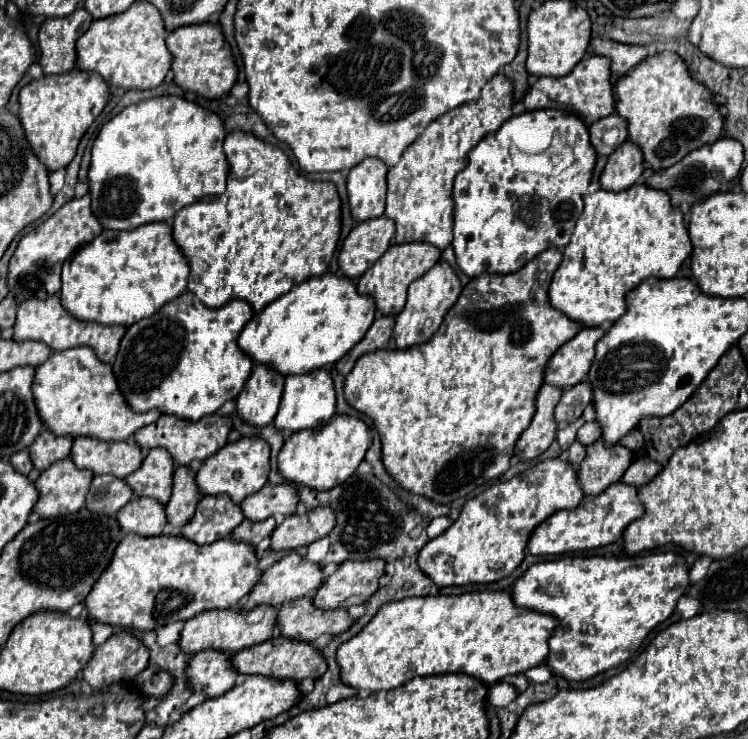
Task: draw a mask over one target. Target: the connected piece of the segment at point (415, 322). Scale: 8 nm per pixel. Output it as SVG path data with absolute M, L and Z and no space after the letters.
M438 262L436 266L430 268L430 272L416 278L408 288L408 302L406 302L404 310L396 318L396 326L394 326L396 346L410 348L414 344L428 342L432 338L432 334L440 328L446 312L452 308L452 304L456 304L460 292L462 292L462 284L460 284L454 268L448 262Z

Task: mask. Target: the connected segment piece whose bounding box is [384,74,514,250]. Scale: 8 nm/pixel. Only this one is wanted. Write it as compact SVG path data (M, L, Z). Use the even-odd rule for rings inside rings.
M496 74L482 90L480 98L462 104L460 108L454 108L452 112L446 112L438 120L434 120L424 134L412 142L412 146L404 152L400 162L390 168L388 172L388 200L386 200L386 212L384 216L396 222L396 234L394 242L428 242L436 248L444 250L452 242L452 216L454 216L454 204L452 204L452 184L456 174L466 166L468 152L490 132L496 132L510 116L512 116L512 96L514 96L514 84L504 74Z

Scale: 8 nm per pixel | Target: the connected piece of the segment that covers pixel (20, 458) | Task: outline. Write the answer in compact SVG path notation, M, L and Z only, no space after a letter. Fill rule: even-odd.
M20 450L20 452L16 452L12 458L10 458L10 464L20 472L20 474L30 474L32 472L32 460L30 460L30 456L28 456L28 450Z

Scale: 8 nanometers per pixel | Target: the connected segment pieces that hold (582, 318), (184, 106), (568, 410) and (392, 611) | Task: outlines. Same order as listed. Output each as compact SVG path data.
M632 184L628 190L620 192L598 190L584 196L584 212L576 222L570 244L564 248L564 260L550 284L550 304L568 318L582 322L585 327L599 327L608 331L626 312L624 296L632 288L636 288L648 276L674 278L690 254L692 244L684 226L684 214L680 208L672 208L666 192L648 188L646 184Z
M156 96L124 108L102 126L92 146L88 180L94 216L108 230L132 230L148 222L172 220L172 216L184 206L212 194L222 194L230 172L228 160L222 152L224 138L224 120L212 110L182 96Z
M588 380L572 388L566 388L560 404L556 406L558 424L568 424L578 420L590 402L592 402L592 384L588 384Z
M480 590L458 596L412 596L384 604L358 636L338 648L340 676L344 684L370 692L402 686L408 678L408 670L418 676L462 672L476 676L486 684L494 684L506 676L522 674L528 668L542 664L548 656L548 638L556 626L558 622L552 614L516 606L512 594L506 590Z

